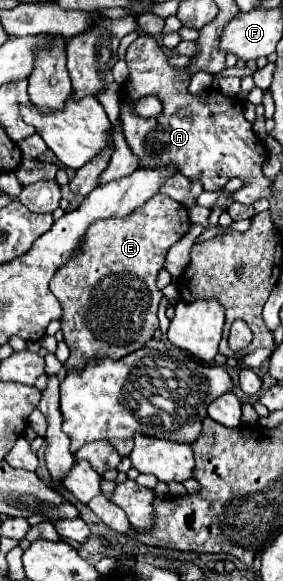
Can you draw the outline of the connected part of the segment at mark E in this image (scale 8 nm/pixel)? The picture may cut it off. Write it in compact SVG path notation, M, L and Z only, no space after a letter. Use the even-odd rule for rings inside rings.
M156 194L144 206L124 218L98 220L90 226L82 244L82 252L72 262L62 266L50 280L50 290L60 300L64 310L60 322L64 342L70 348L70 358L66 362L68 370L84 368L88 358L124 358L126 354L142 348L154 336L154 332L158 330L156 312L162 298L162 292L156 286L156 276L164 266L166 252L188 232L188 228L188 210L166 194Z

